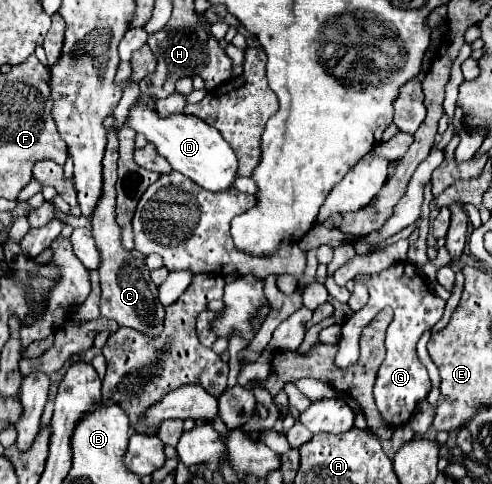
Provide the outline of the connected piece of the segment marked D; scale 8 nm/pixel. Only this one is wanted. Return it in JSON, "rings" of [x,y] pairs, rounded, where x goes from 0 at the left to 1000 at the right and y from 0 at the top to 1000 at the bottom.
{"rings":[[[274,221],[262,229],[258,254],[307,291],[319,312],[348,337],[352,353],[372,357],[404,386],[421,395],[461,395],[474,386],[482,370],[482,320],[465,304],[465,295],[449,283],[449,275],[392,238],[348,238],[327,242],[311,221]]]}

